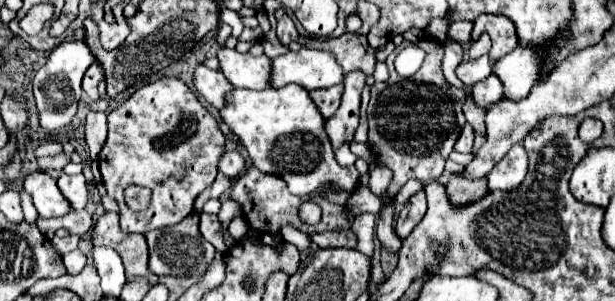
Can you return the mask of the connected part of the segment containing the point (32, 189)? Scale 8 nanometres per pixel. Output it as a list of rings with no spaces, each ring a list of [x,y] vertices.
[[[35,171],[23,179],[23,189],[33,197],[33,205],[43,218],[63,217],[73,211],[71,203],[57,187],[57,179],[45,171]]]

